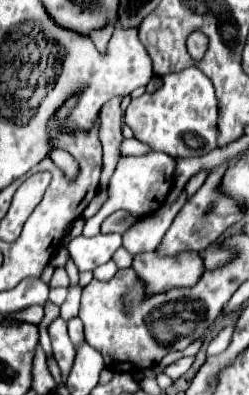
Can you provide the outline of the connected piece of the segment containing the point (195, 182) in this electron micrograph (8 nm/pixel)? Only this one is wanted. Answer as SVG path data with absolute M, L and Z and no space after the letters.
M199 173L199 175L195 175L195 177L191 177L189 179L189 183L187 183L187 187L185 187L185 193L187 193L187 199L191 199L197 191L199 191L199 187L203 185L203 181L207 179L207 173Z

